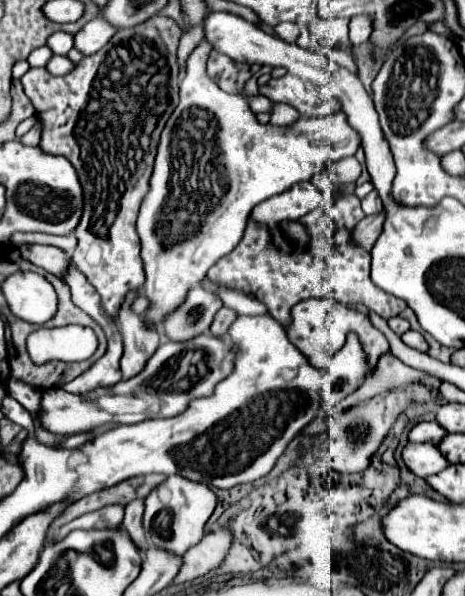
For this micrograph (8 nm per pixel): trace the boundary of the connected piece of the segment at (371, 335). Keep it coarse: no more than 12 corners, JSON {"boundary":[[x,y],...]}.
{"boundary":[[310,298],[292,310],[288,336],[306,354],[330,354],[354,330],[372,366],[390,350],[364,312]]}

